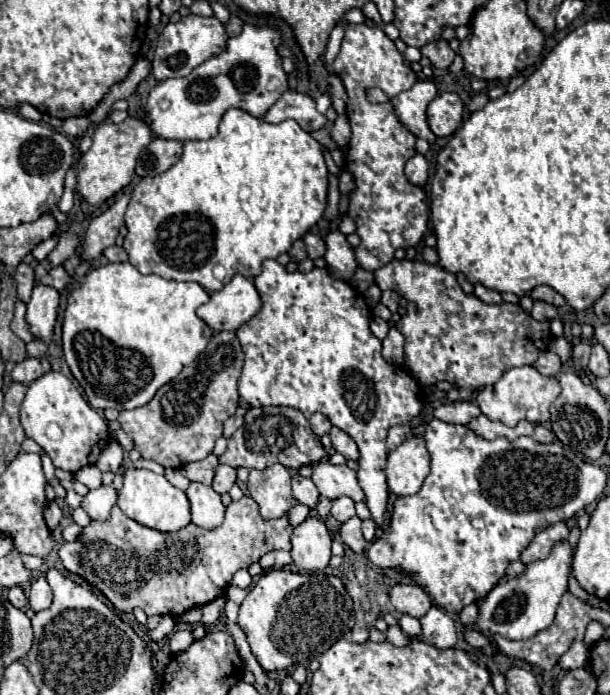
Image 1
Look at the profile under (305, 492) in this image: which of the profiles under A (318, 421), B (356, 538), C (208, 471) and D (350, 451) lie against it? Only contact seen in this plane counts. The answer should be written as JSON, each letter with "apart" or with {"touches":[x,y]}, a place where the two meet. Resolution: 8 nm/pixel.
{"A":"apart","B":"apart","C":"apart","D":"apart"}

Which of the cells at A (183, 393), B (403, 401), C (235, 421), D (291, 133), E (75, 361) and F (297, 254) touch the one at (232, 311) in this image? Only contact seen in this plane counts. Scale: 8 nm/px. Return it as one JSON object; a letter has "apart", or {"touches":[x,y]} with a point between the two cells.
{"A":{"touches":[225,330]},"B":{"touches":[260,305]},"C":"apart","D":{"touches":[230,280]},"E":{"touches":[200,318]},"F":"apart"}

